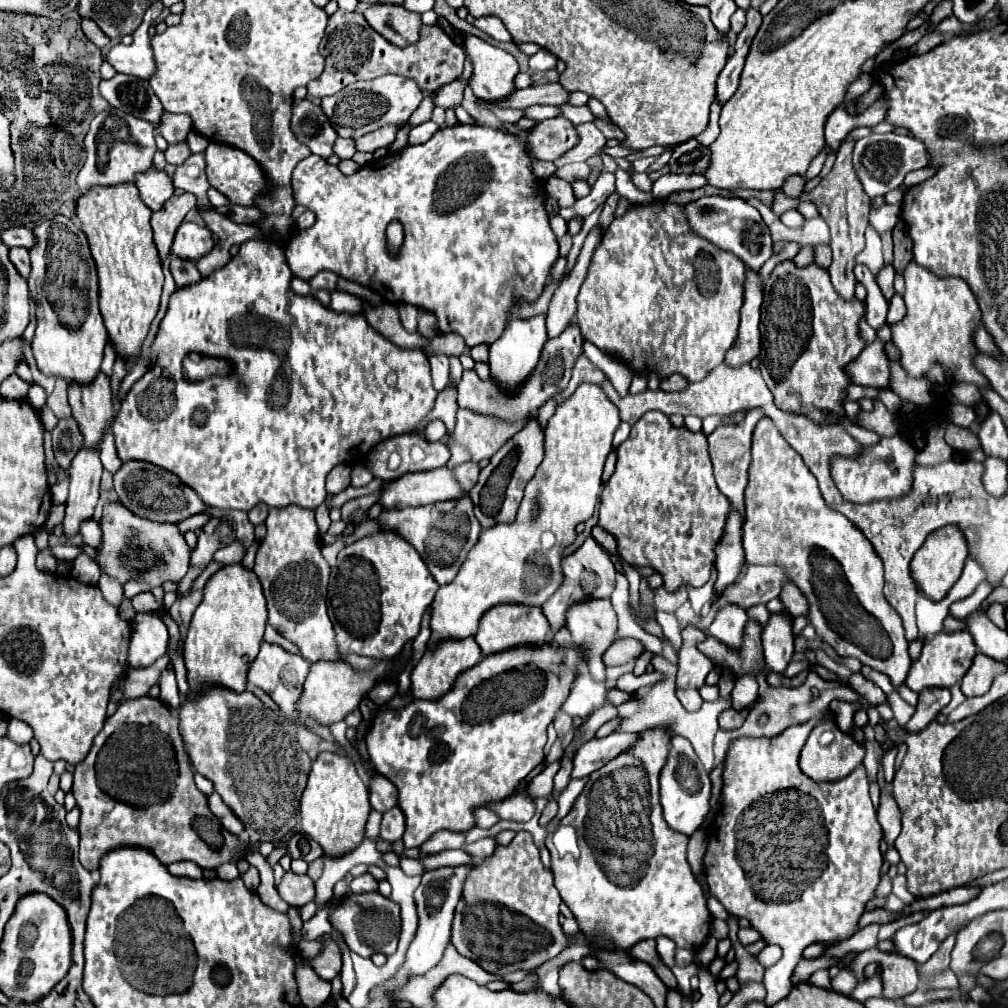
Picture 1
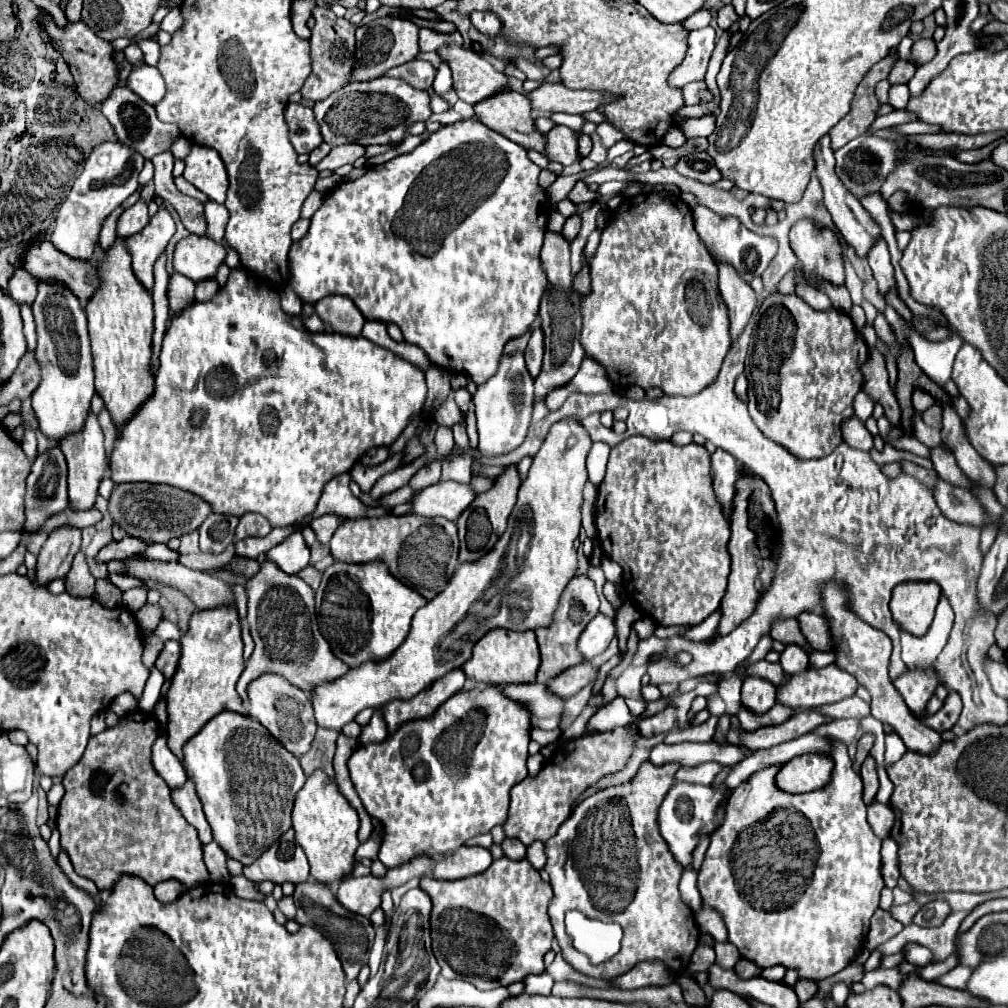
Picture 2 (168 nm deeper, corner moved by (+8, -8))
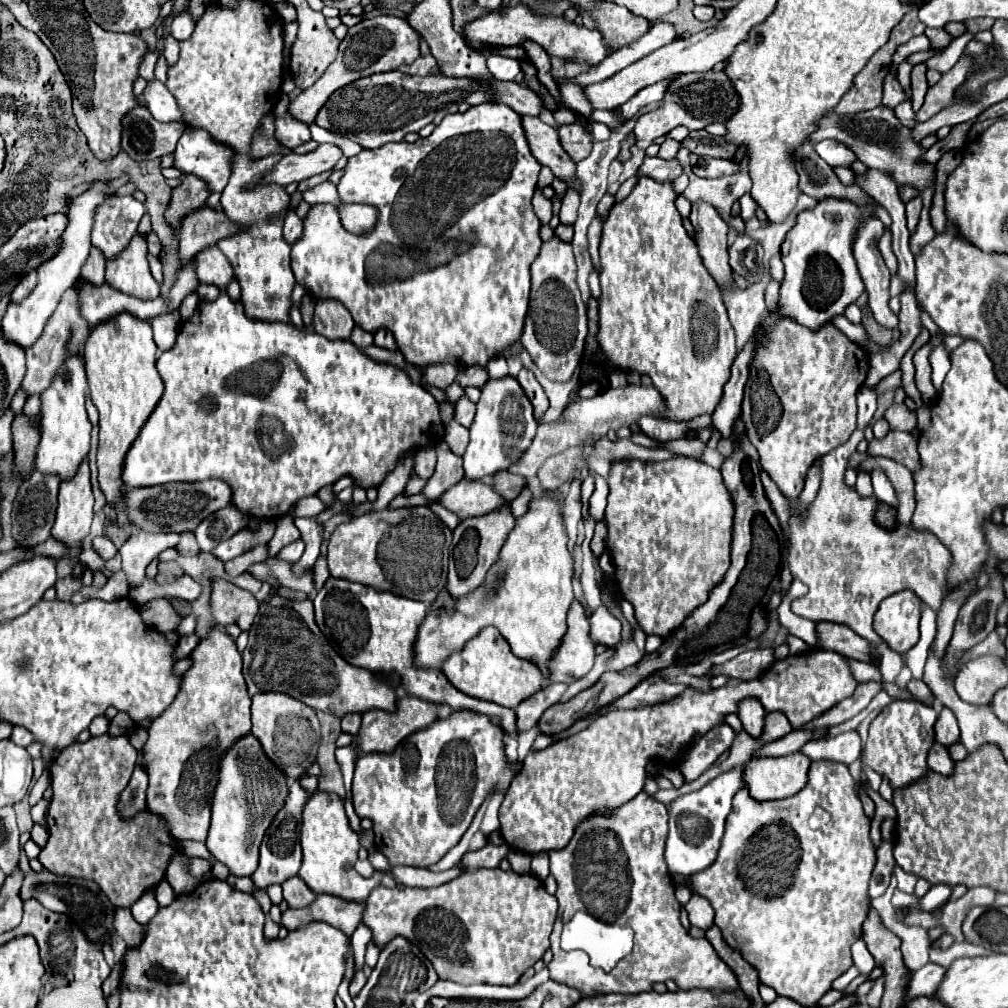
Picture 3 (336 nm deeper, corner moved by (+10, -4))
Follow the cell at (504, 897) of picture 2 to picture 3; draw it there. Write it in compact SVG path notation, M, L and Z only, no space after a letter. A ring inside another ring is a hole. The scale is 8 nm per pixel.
M483 868L483 870L467 870L461 876L437 886L437 888L385 888L385 886L377 886L375 890L371 890L369 898L367 898L367 908L363 914L363 922L373 930L373 940L383 948L395 934L403 934L405 938L411 938L411 942L415 942L423 954L427 954L427 958L433 962L439 978L443 980L453 980L457 984L515 984L519 980L519 976L523 972L527 972L537 960L541 960L541 956L545 954L545 950L550 948L550 935L553 930L553 922L557 916L557 898L551 896L545 888L543 882L539 878L535 878L533 874L517 874L513 870L503 872L501 868Z

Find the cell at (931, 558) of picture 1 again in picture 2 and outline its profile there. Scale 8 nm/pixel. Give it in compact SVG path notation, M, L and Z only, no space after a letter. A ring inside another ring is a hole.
M933 582L899 584L893 590L889 610L901 630L913 636L923 636L933 622L933 614L939 598L941 598L941 590Z

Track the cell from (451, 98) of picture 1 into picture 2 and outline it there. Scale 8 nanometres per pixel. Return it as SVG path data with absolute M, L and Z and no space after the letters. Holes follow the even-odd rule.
M449 44L437 48L437 54L449 64L453 72L453 88L461 100L477 104L493 94L509 90L505 74L497 72L485 58L481 58L473 50Z

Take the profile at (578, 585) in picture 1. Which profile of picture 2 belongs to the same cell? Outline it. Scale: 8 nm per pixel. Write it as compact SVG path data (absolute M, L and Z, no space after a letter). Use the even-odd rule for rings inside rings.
M575 576L567 584L561 596L559 608L555 612L555 622L549 628L539 628L535 632L541 650L541 666L539 666L537 682L549 682L551 678L565 672L567 668L585 662L585 658L581 658L581 652L577 650L577 638L581 636L581 630L585 630L585 626L595 618L597 608L599 608L599 596L595 592L595 584L587 576Z

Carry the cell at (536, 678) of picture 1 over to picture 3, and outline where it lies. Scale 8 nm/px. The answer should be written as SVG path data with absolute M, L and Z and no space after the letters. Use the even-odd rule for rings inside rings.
M455 710L451 712L447 718L437 718L431 726L417 730L413 734L409 734L403 742L397 744L397 748L393 752L369 752L363 754L357 762L355 762L355 778L353 778L353 804L355 804L355 812L359 814L359 818L371 818L373 820L373 832L375 832L375 846L381 854L385 854L385 858L389 860L391 866L415 866L415 868L427 868L435 862L439 862L465 834L465 830L471 826L471 820L475 818L477 810L481 808L481 804L485 802L485 798L497 790L497 792L507 792L511 786L511 780L515 778L515 774L521 772L523 764L521 762L507 762L505 756L505 742L503 742L503 728L493 722L491 716L487 714L475 714L473 710Z

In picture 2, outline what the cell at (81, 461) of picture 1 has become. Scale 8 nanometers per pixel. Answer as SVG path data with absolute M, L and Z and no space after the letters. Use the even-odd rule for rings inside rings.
M77 528L53 530L37 556L33 584L47 586L57 578L65 578L79 548L81 548L81 530Z

